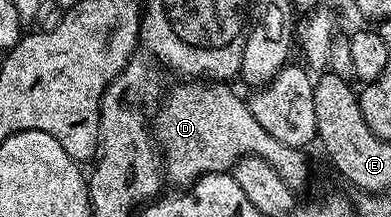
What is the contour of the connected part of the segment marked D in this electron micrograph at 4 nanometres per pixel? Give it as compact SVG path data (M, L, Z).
M202 81L186 86L190 87L174 87L171 91L169 88L152 119L152 134L160 148L165 178L169 182L171 179L178 189L189 187L201 175L229 172L249 155L266 159L292 188L301 189L309 181L307 152L300 147L284 145L284 141L276 141L276 137L267 133L260 121L252 117L249 102L241 99L230 85L222 81Z

